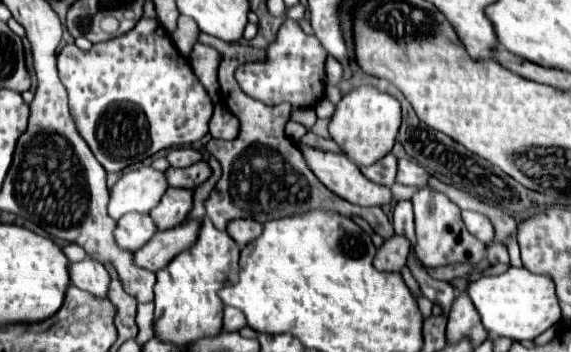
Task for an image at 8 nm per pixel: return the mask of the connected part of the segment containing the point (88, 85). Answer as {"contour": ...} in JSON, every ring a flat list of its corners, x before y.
{"contour":[[143,17,129,33,93,45,89,51,77,45,65,45,59,51,57,69,69,93,69,107,77,121,77,129,105,171,123,171,163,149,191,145,209,133,213,103,187,59,175,49,169,33,155,17]]}

